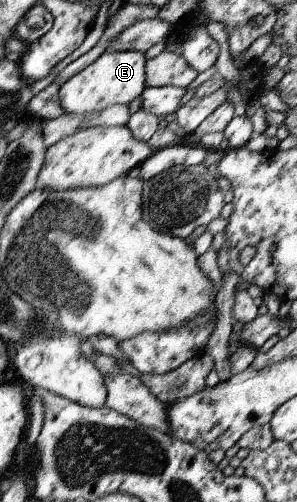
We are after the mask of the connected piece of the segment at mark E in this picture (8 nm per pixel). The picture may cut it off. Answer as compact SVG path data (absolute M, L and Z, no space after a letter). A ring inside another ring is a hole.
M107 50L93 64L59 86L59 91L55 94L59 97L64 114L100 113L113 105L129 106L147 88L146 64L145 54L139 51Z

